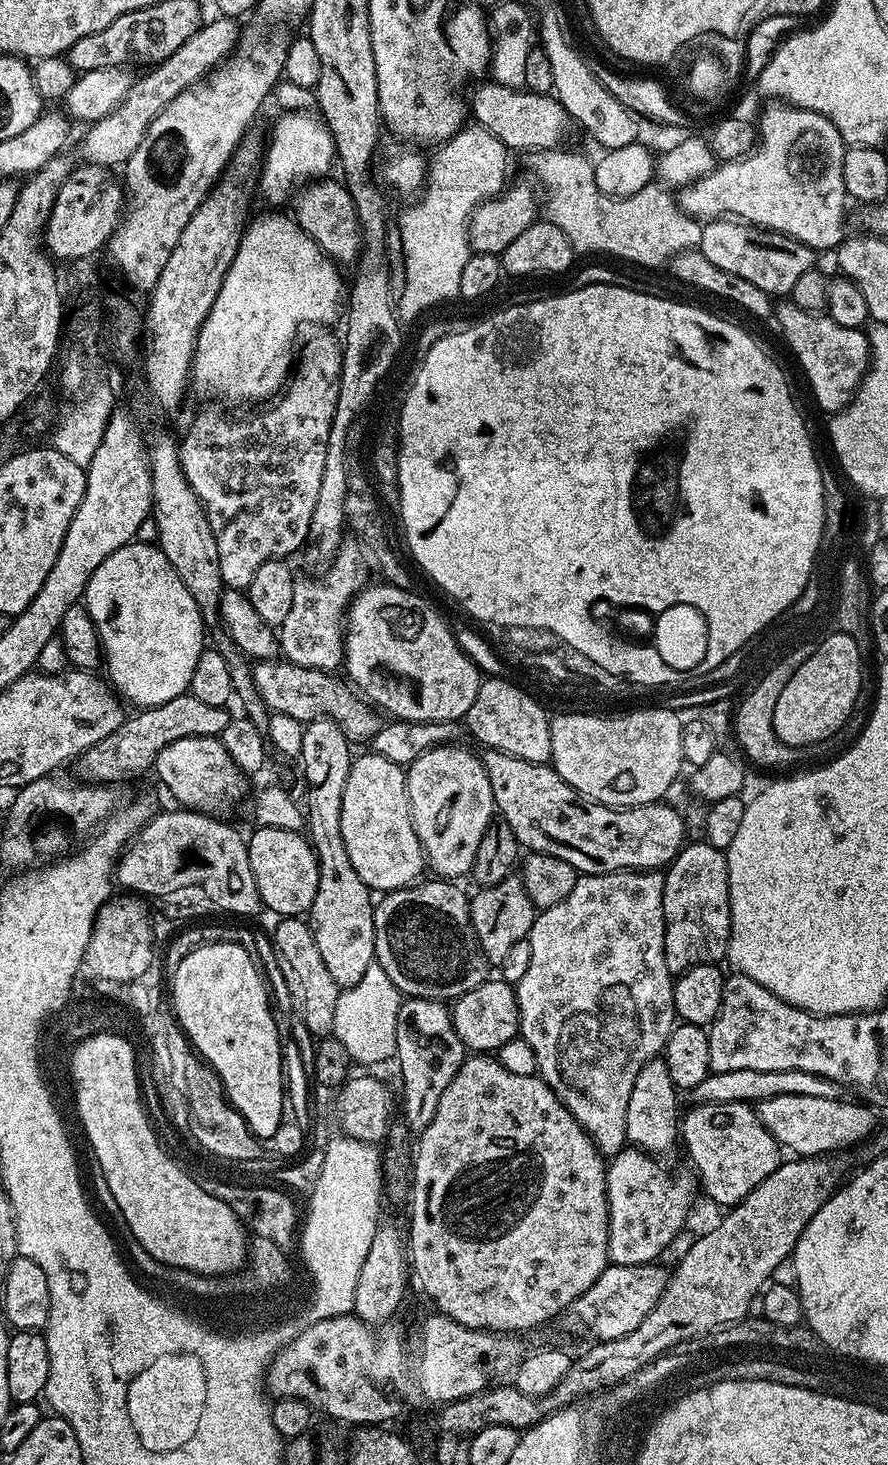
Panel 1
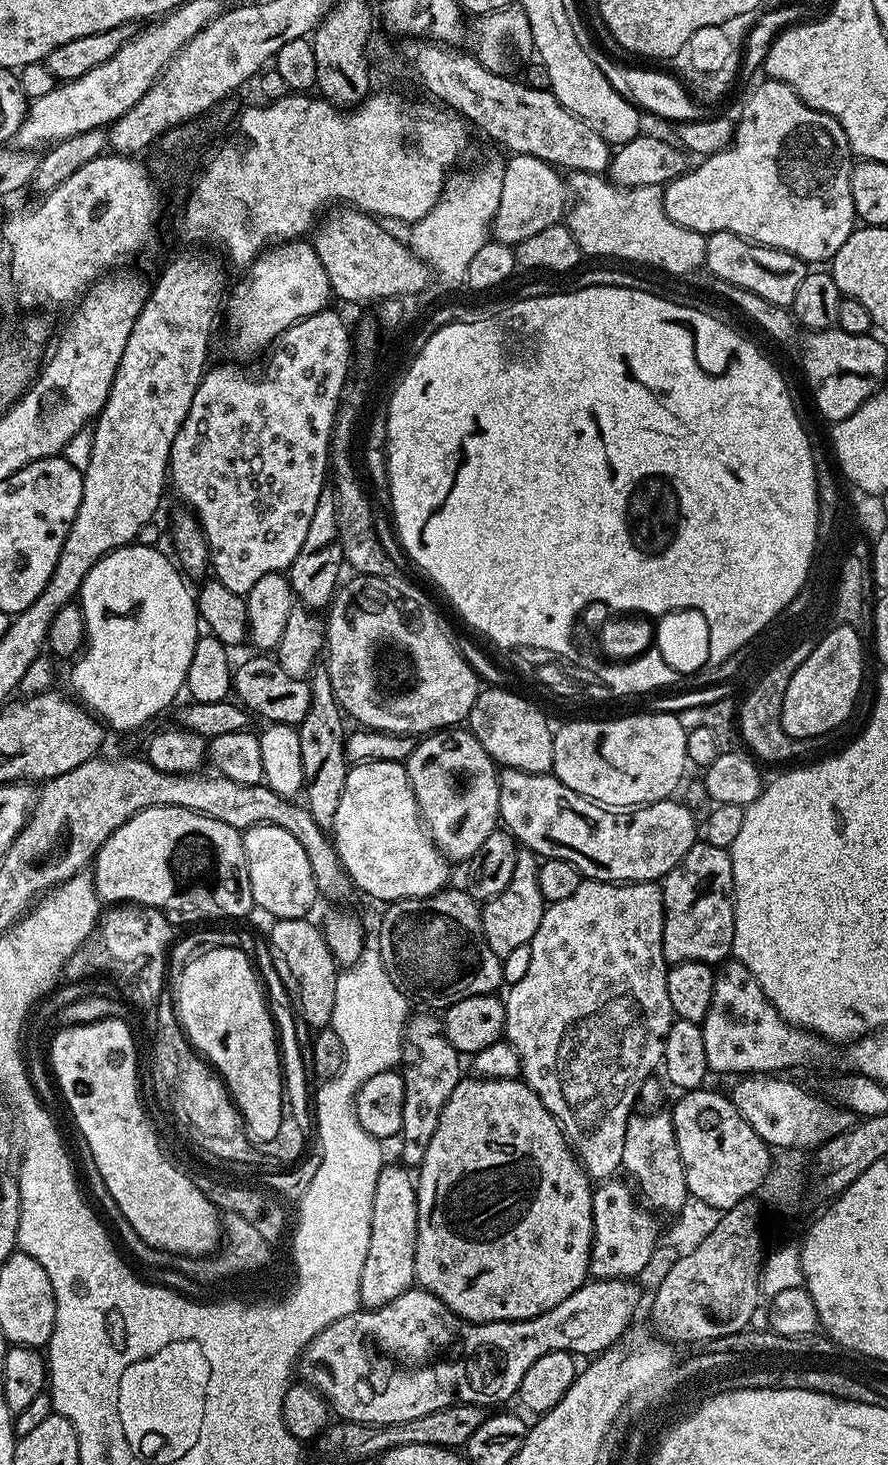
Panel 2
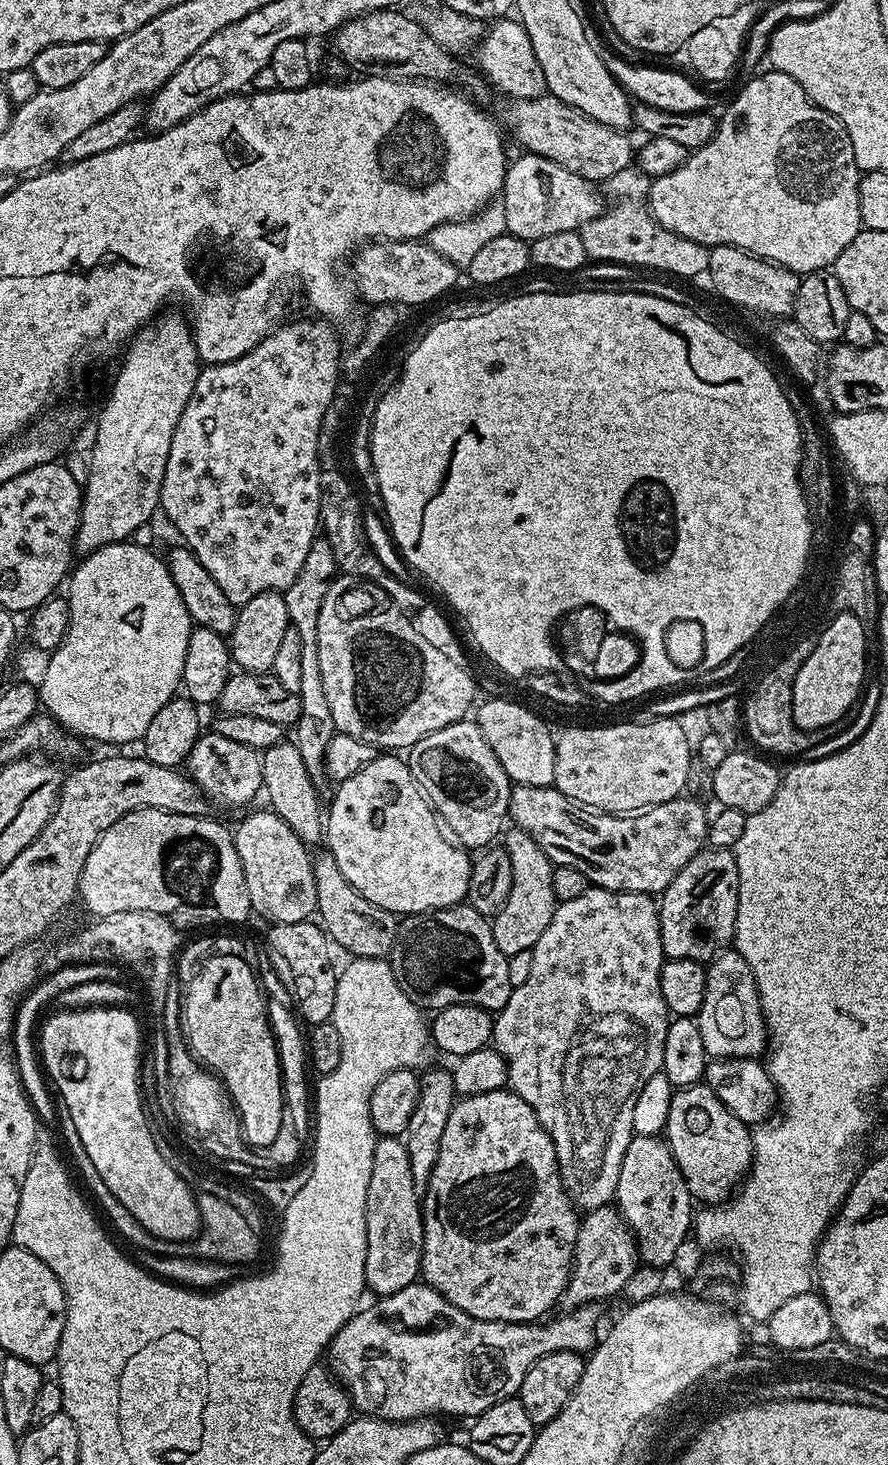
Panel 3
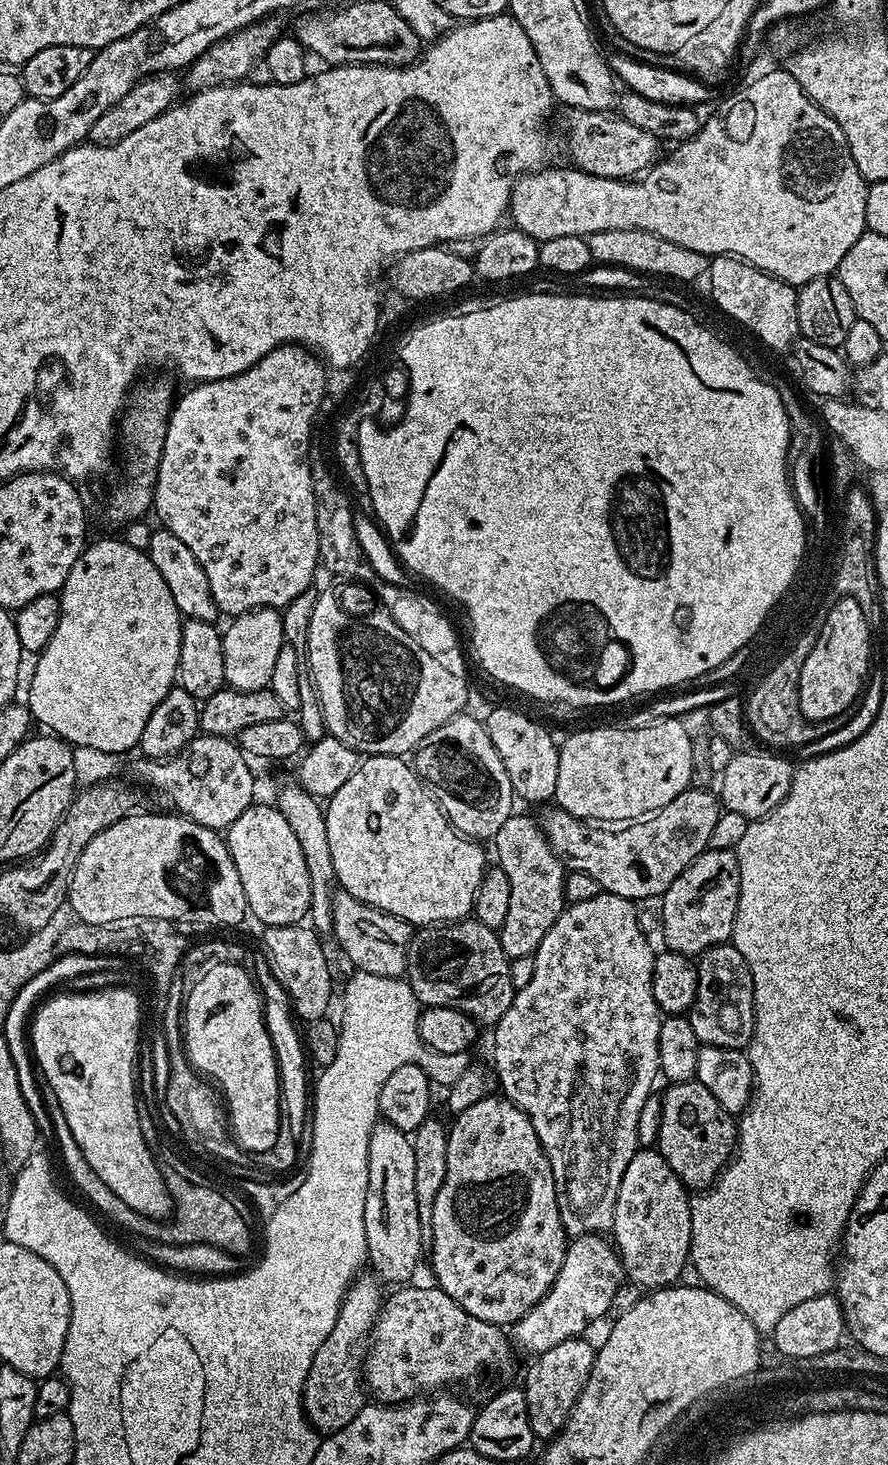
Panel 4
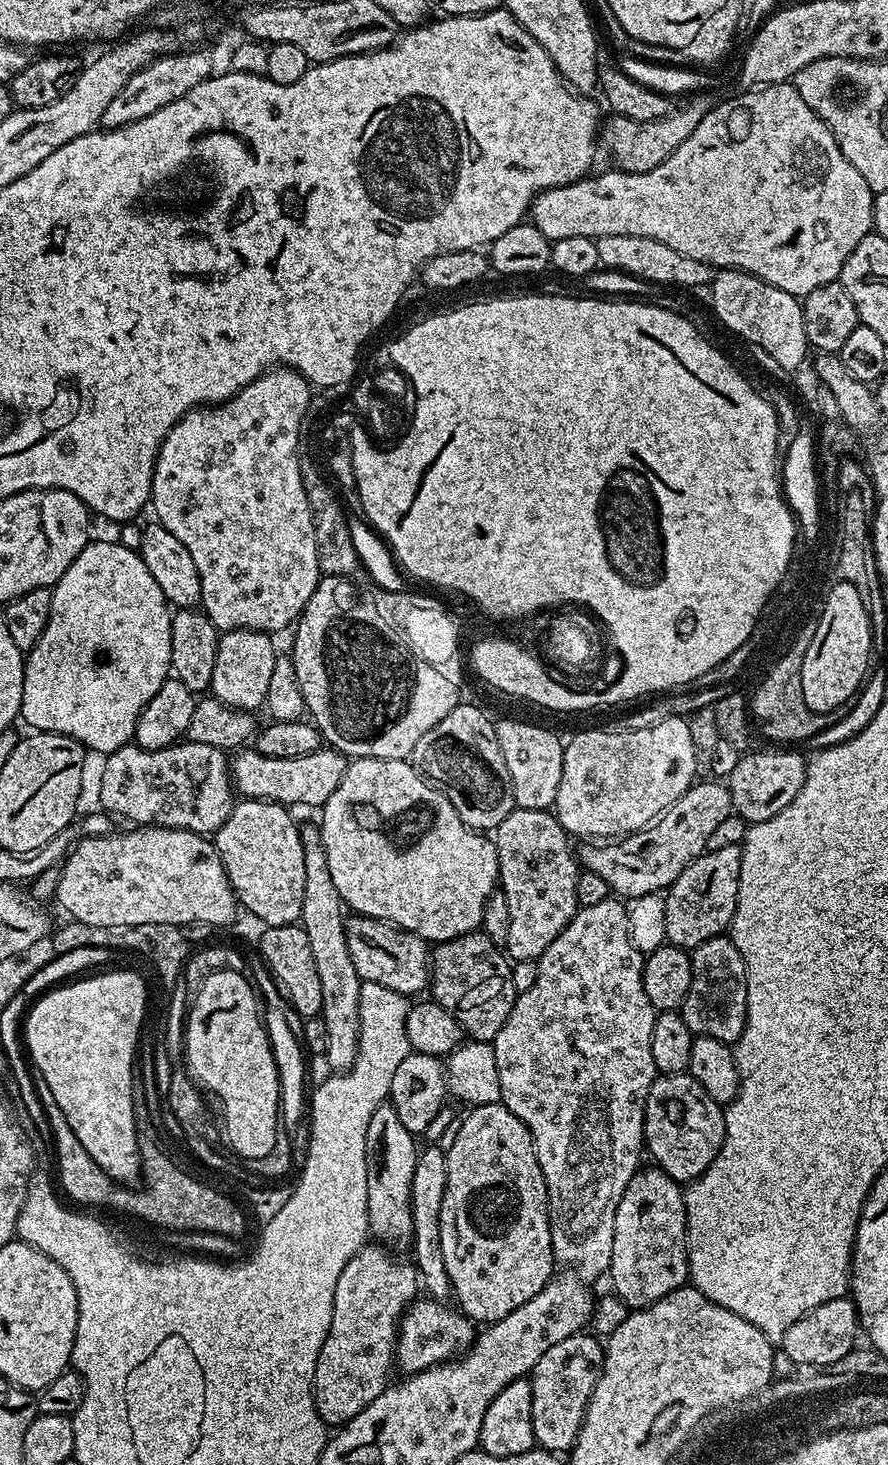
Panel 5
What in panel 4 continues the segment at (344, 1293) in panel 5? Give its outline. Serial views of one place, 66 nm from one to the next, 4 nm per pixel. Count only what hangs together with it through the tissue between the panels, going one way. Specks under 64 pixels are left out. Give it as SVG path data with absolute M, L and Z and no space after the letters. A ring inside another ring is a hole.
M361 1275L353 1280L348 1287L348 1293L338 1310L338 1318L334 1322L334 1330L330 1330L330 1334L326 1334L326 1342L318 1346L314 1362L310 1362L310 1374L306 1374L302 1390L304 1413L312 1427L324 1436L342 1430L342 1426L354 1422L354 1418L363 1410L366 1403L362 1365L366 1341L372 1335L372 1325L376 1323L376 1316L382 1303L381 1285L375 1275L367 1275Z

